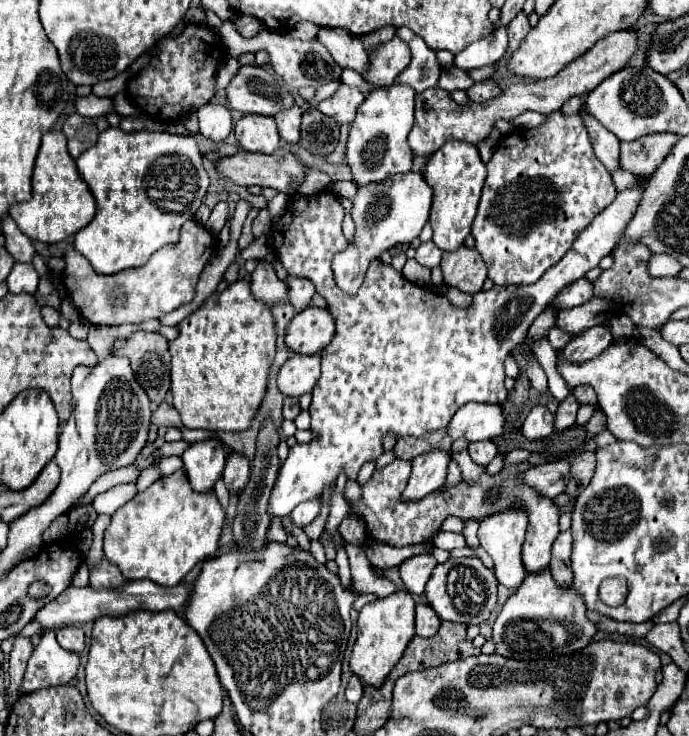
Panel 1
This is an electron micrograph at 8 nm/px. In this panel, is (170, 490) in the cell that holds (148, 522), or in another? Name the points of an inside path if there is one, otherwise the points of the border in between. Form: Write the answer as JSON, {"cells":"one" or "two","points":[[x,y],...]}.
{"cells":"one","points":[[165,508]]}

